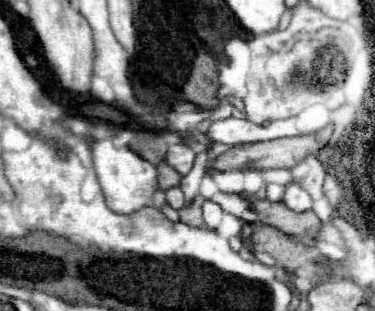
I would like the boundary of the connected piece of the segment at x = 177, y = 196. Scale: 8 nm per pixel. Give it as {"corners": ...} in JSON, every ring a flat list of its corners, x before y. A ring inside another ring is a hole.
{"corners":[[169,188,169,190,165,192,165,198,167,198,167,204,169,204,171,208,175,208,175,210,179,210,179,208,183,206,183,202,185,202,181,188]]}

